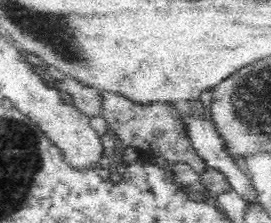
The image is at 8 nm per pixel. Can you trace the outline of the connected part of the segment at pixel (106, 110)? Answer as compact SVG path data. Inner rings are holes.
M109 90L101 91L99 97L101 116L106 120L110 133L115 138L120 138L123 144L138 148L139 154L145 159L161 156L171 165L183 162L199 174L207 168L206 162L199 156L189 137L188 122L177 108L169 103L142 105Z

